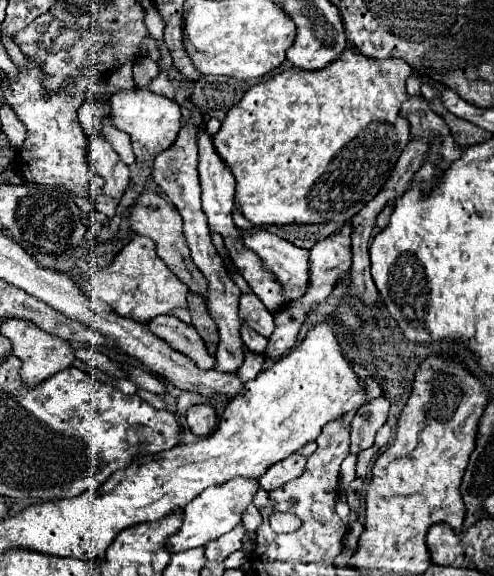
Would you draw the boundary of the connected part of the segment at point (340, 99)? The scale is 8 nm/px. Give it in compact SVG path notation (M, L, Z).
M345 48L341 52L341 56L337 60L333 60L331 64L327 64L323 70L301 70L301 68L291 68L291 70L283 70L275 76L271 76L265 82L259 82L255 86L251 86L245 96L241 98L239 104L235 104L225 120L221 122L221 130L213 136L213 144L219 152L219 156L229 164L231 172L237 178L237 198L235 204L239 206L239 210L243 212L243 216L249 222L255 222L255 226L263 226L263 224L305 224L305 222L349 222L387 182L387 178L391 176L399 154L403 152L403 148L409 142L409 120L405 120L399 110L401 104L407 100L407 92L405 92L405 80L411 74L411 66L403 60L397 58L389 58L389 60L375 60L375 58L367 58L359 52L355 52L353 48Z

